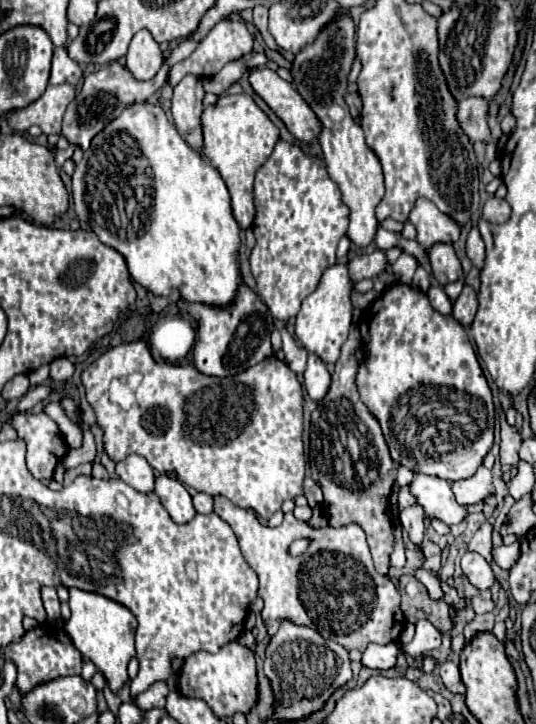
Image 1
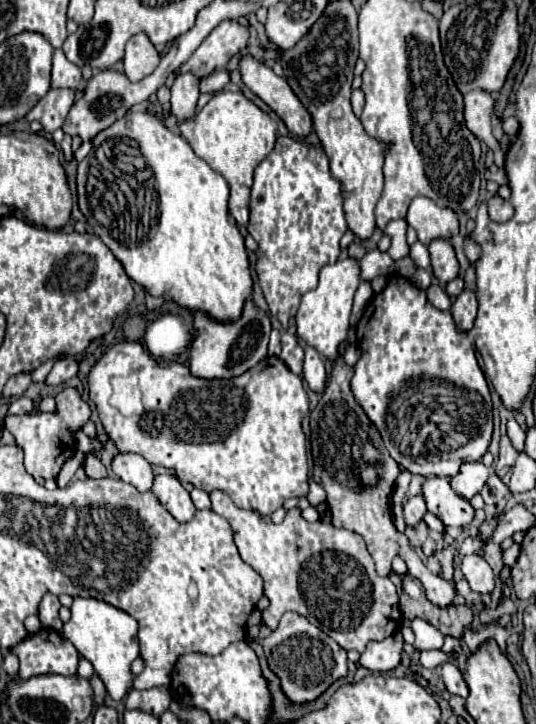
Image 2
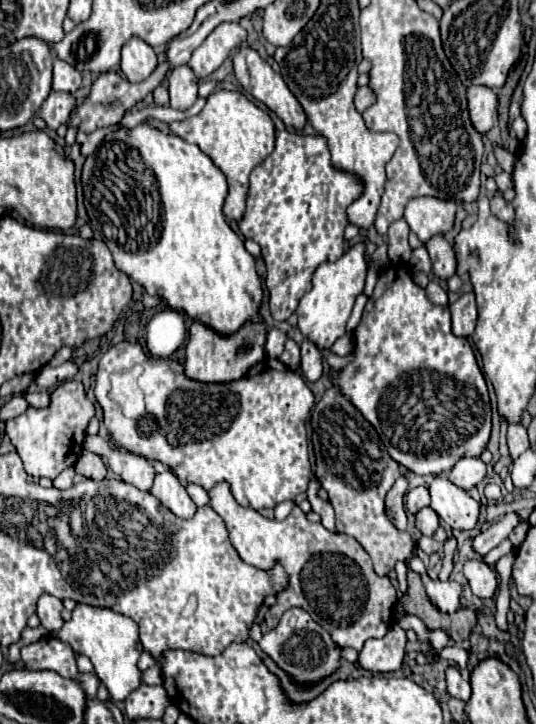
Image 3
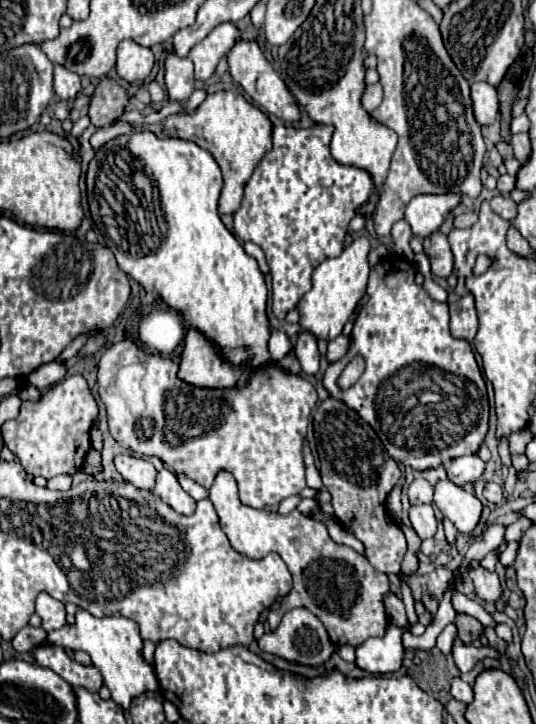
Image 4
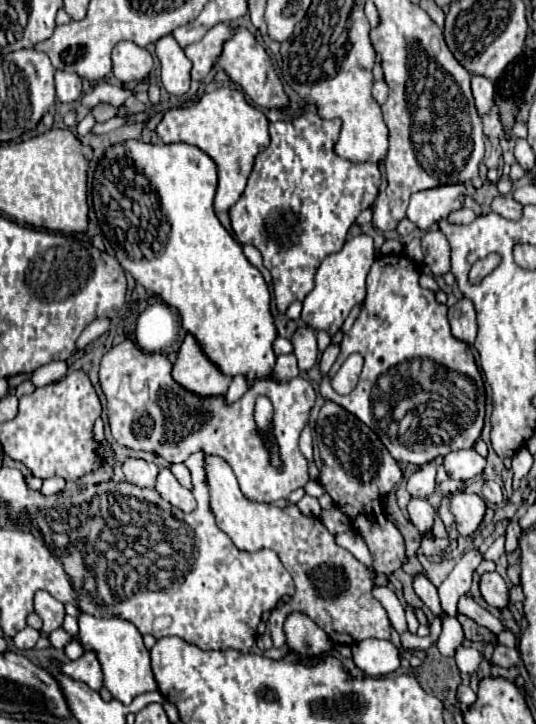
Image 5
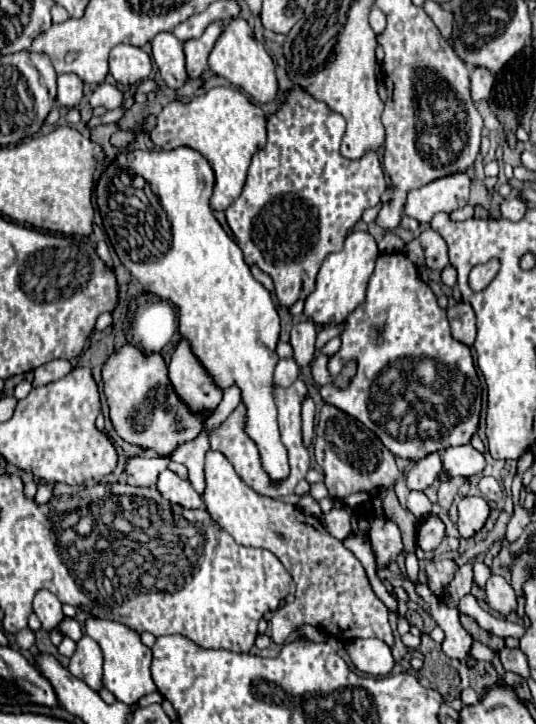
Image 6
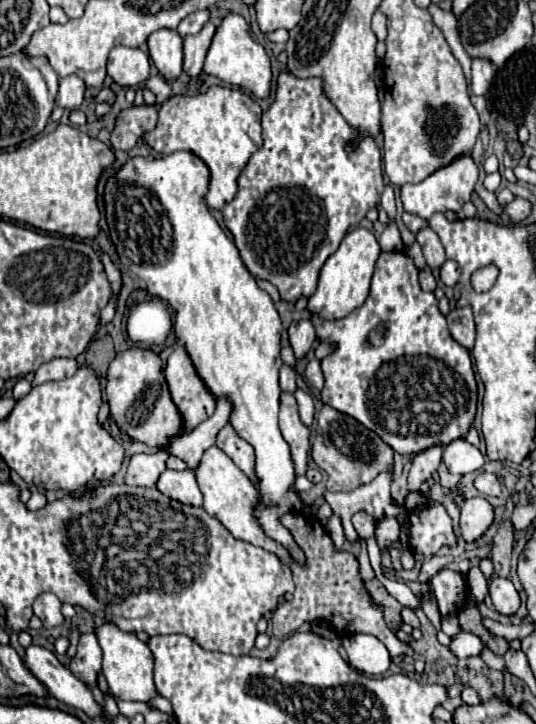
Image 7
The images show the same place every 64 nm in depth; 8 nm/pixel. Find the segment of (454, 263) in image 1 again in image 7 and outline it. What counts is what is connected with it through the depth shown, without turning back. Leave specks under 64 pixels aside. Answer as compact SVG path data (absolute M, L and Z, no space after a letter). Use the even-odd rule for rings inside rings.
M422 228L418 234L416 234L416 240L418 244L422 246L424 250L424 256L426 256L426 262L430 268L440 268L444 262L446 262L446 254L444 254L444 246L440 242L440 238L436 236L436 232L432 228Z

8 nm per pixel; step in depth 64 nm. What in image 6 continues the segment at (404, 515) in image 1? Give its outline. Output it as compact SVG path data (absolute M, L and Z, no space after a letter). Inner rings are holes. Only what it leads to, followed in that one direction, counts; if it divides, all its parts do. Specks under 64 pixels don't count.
M430 454L414 464L414 468L408 474L408 490L426 490L434 484L442 470L442 462L438 454Z

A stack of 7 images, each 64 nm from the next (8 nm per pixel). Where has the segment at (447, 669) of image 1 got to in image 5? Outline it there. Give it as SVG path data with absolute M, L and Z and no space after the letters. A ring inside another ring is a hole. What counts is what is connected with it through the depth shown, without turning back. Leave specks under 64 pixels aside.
M460 684L460 686L456 688L456 696L458 696L458 700L460 700L462 704L466 704L466 706L470 706L470 704L476 702L476 692L474 692L470 686L466 686L466 684Z

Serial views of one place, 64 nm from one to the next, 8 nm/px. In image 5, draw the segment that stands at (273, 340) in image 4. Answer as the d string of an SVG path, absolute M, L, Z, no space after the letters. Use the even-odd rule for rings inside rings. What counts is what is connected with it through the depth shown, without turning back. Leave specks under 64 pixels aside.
M276 336L276 340L272 342L272 348L274 348L274 354L276 356L282 356L282 354L290 354L292 352L292 342L282 338L282 336Z

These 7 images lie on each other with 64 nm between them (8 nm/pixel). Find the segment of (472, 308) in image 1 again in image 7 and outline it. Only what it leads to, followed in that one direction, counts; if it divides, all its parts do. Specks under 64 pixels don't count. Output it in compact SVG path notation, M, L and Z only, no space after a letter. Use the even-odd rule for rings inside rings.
M464 306L464 308L452 308L448 314L448 326L450 326L450 334L452 338L462 344L464 348L472 350L474 346L474 316L472 316L472 308Z

